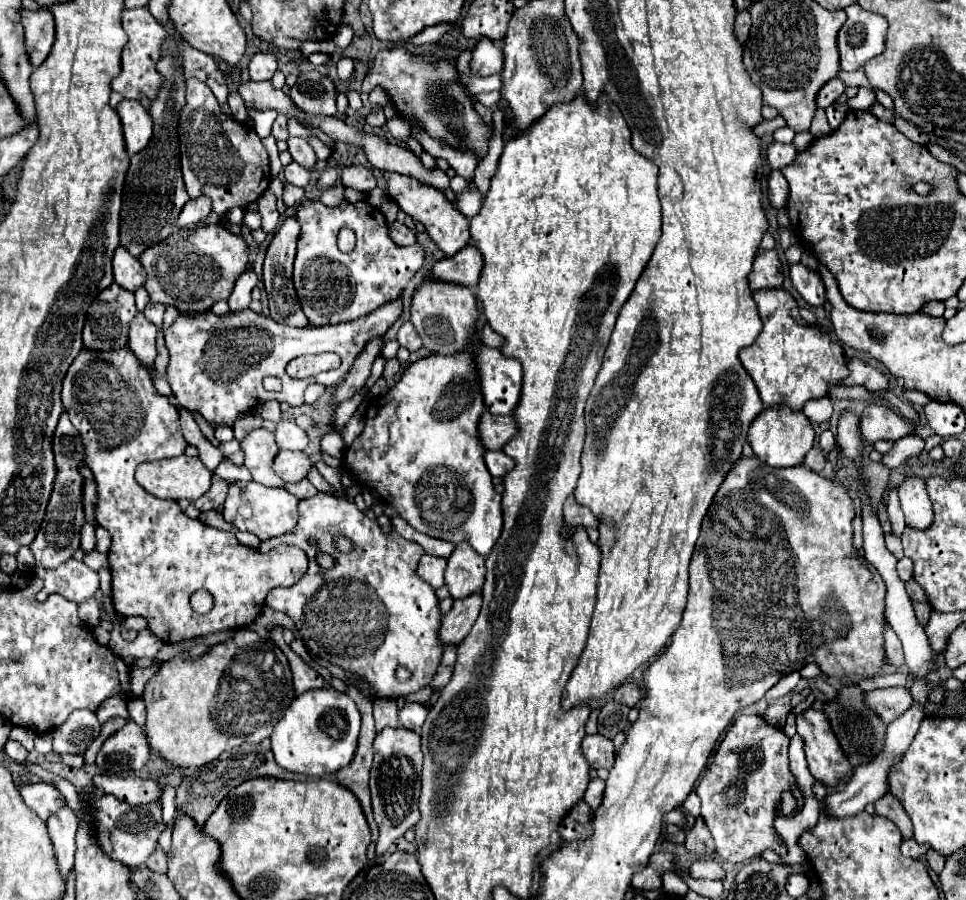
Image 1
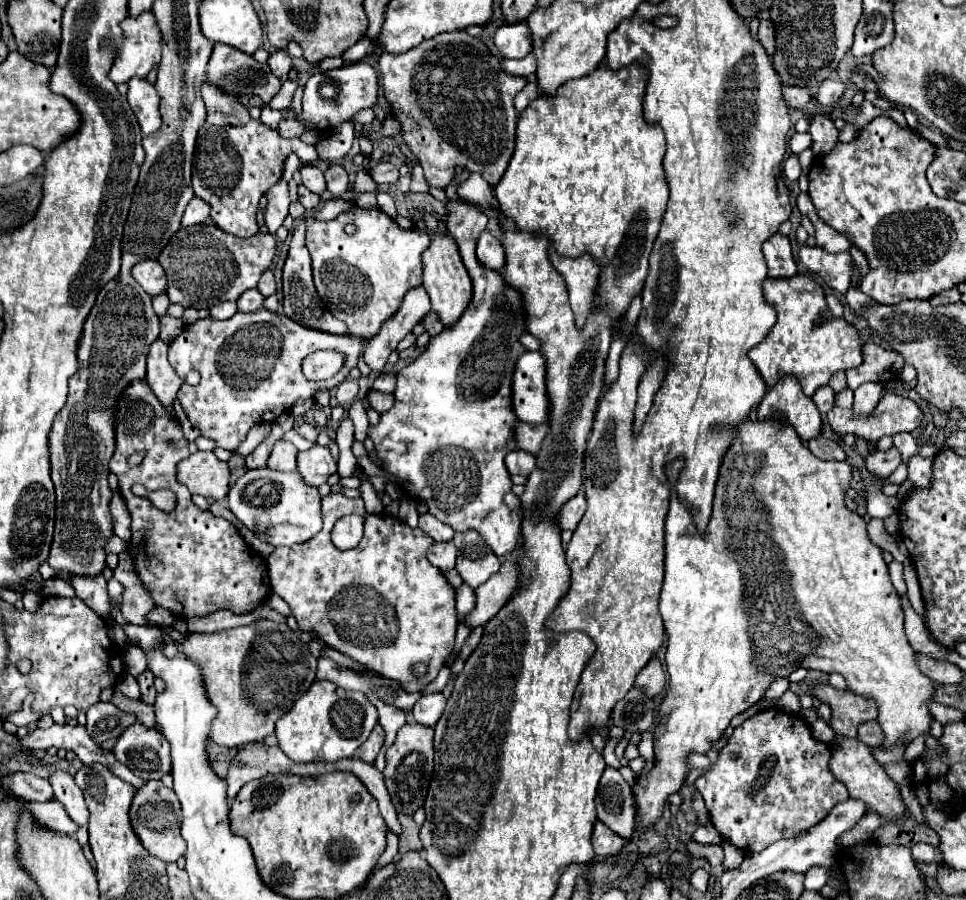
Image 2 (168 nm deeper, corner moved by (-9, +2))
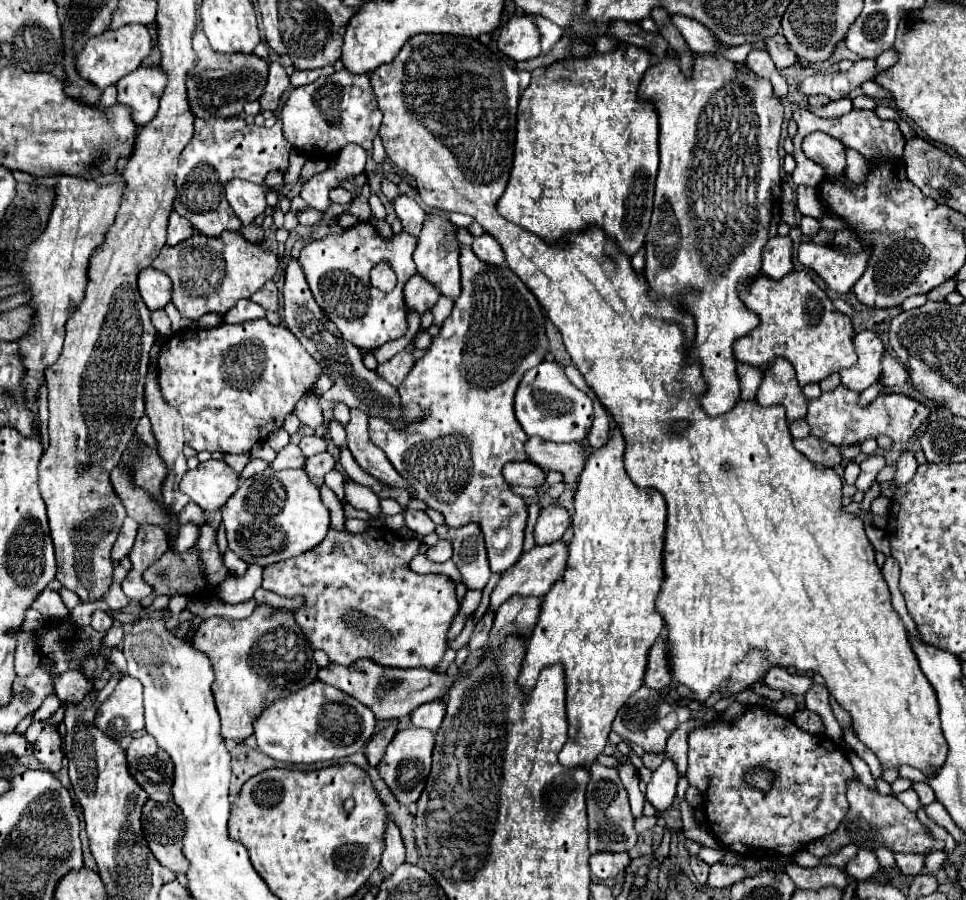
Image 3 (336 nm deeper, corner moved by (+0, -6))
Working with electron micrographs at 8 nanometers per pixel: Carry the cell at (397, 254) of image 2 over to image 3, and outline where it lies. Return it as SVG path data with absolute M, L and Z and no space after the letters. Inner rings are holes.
M356 223L344 229L340 235L326 235L324 239L316 239L302 249L298 261L316 303L328 315L328 319L342 329L342 337L350 339L356 347L374 351L392 339L404 337L408 321L402 289L416 273L416 265L412 261L416 241L418 239L408 233L382 239L372 223ZM380 261L388 261L398 275L398 285L390 293L384 293L370 283L370 271Z

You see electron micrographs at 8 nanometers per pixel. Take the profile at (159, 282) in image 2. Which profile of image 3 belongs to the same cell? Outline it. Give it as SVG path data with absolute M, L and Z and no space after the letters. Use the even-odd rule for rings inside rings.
M152 267L140 273L138 289L150 311L164 309L172 299L172 281L166 277L166 273L156 271Z

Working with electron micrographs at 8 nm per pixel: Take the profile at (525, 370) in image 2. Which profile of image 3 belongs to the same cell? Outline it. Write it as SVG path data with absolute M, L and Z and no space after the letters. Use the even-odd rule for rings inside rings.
M552 361L540 363L522 377L516 391L514 407L516 417L526 435L538 435L554 443L578 443L586 439L594 421L594 407L590 395L586 395L574 383L570 383L570 379L564 373L564 367Z

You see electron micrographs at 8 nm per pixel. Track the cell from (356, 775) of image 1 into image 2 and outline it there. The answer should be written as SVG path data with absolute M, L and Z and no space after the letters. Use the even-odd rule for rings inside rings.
M377 723L375 729L373 729L373 733L369 735L369 739L357 749L355 757L361 759L361 761L365 761L365 763L373 763L375 757L377 757L377 753L379 753L379 749L381 749L381 745L383 745L383 737L385 737L383 727Z

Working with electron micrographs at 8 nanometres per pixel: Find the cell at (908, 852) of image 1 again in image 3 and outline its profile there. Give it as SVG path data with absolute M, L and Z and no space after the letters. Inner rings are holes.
M896 853L896 863L904 875L920 875L924 871L924 855L918 853Z

